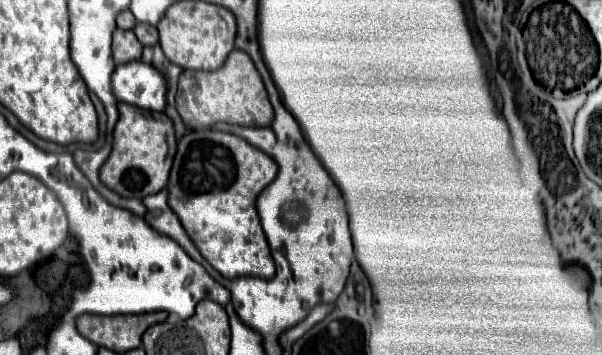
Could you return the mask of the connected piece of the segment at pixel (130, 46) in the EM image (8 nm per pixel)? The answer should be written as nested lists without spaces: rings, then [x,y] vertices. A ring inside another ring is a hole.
[[[117,29],[113,33],[113,59],[117,65],[129,63],[129,61],[139,61],[143,53],[143,45],[135,37],[133,31],[123,31]]]

